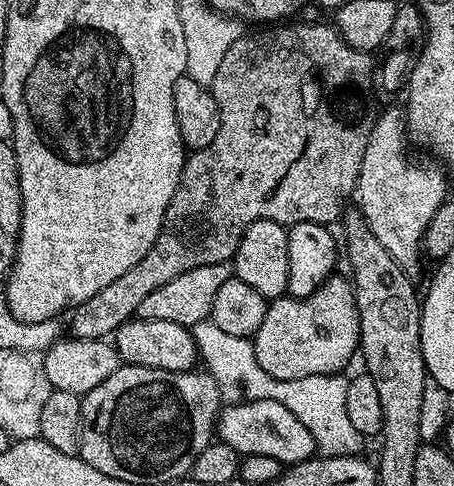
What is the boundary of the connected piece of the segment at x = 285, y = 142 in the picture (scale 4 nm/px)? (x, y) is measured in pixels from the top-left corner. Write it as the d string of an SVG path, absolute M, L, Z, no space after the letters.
M297 22L294 26L285 26L289 24L273 24L268 28L257 28L254 34L249 32L242 33L231 48L227 48L227 56L223 56L219 64L219 72L215 72L215 80L211 83L211 89L215 100L219 104L219 133L216 134L215 140L207 144L207 148L194 150L186 157L185 167L181 173L181 182L175 188L175 196L171 196L171 204L163 216L163 224L155 244L151 244L151 252L135 264L135 268L130 268L128 272L123 272L119 280L111 280L107 288L95 292L91 300L80 302L72 311L73 330L72 337L75 338L99 338L108 339L120 326L134 317L151 292L155 288L163 288L163 284L168 284L175 280L175 276L183 276L183 272L191 272L191 268L199 268L207 264L219 264L220 262L229 262L233 255L237 253L243 232L255 220L275 220L280 226L286 228L293 226L296 222L310 222L320 226L329 226L333 221L342 217L346 209L345 201L354 197L359 180L359 168L363 164L363 152L367 148L367 140L371 140L371 128L377 122L379 113L378 99L375 97L375 58L368 50L351 48L347 40L332 25L324 26L321 22Z

